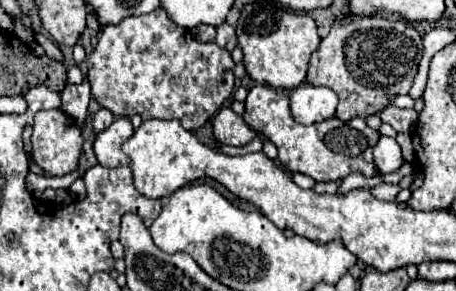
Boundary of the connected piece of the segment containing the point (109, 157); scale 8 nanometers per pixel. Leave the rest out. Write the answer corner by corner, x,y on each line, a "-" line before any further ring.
117,118
107,130
95,136
95,156
101,166
127,166
131,160
129,156
121,150
121,144
133,136
133,126
129,118

